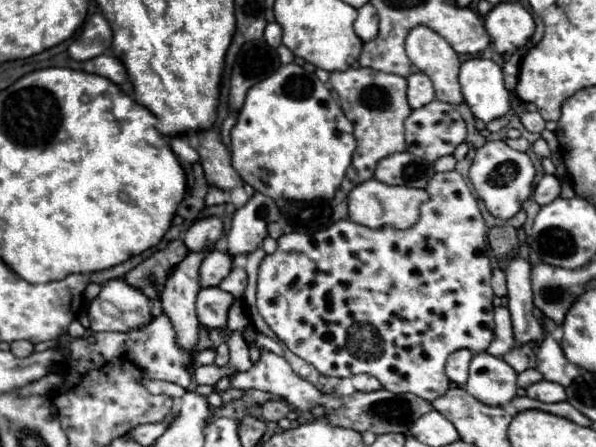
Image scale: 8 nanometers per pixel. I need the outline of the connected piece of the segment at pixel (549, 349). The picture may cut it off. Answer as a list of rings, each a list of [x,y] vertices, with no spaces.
[[[547,336],[537,350],[537,370],[545,380],[561,386],[569,386],[579,376],[579,368],[565,358],[561,346],[551,336]]]

